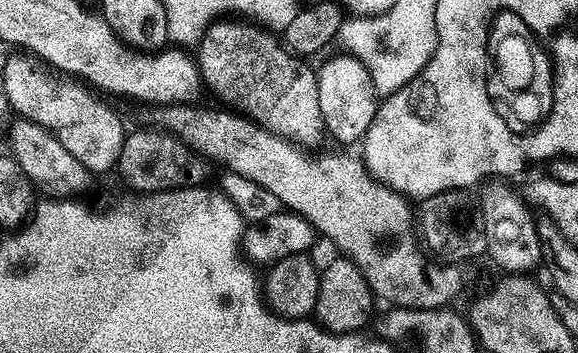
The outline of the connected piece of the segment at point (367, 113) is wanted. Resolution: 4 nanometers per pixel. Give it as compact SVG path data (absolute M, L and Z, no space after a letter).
M348 54L331 56L323 65L318 65L317 98L321 101L321 118L328 137L343 144L358 145L375 117L377 93L369 70L357 57Z

